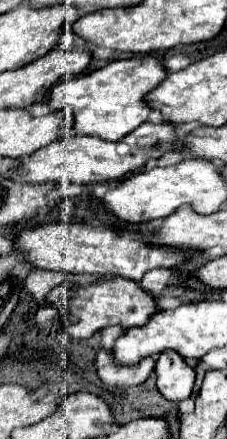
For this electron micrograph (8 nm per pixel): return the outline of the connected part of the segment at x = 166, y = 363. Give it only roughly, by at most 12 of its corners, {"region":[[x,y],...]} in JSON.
{"region":[[171,350],[155,364],[157,390],[169,402],[191,396],[195,370]]}

